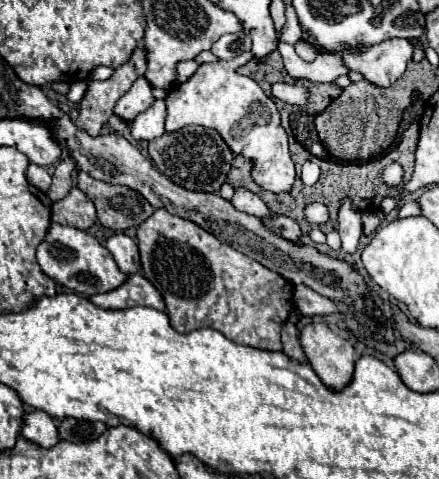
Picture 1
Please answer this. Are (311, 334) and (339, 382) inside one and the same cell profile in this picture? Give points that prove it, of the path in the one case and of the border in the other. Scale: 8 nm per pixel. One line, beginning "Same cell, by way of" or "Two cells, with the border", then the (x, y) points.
Same cell, by way of (315, 357)

